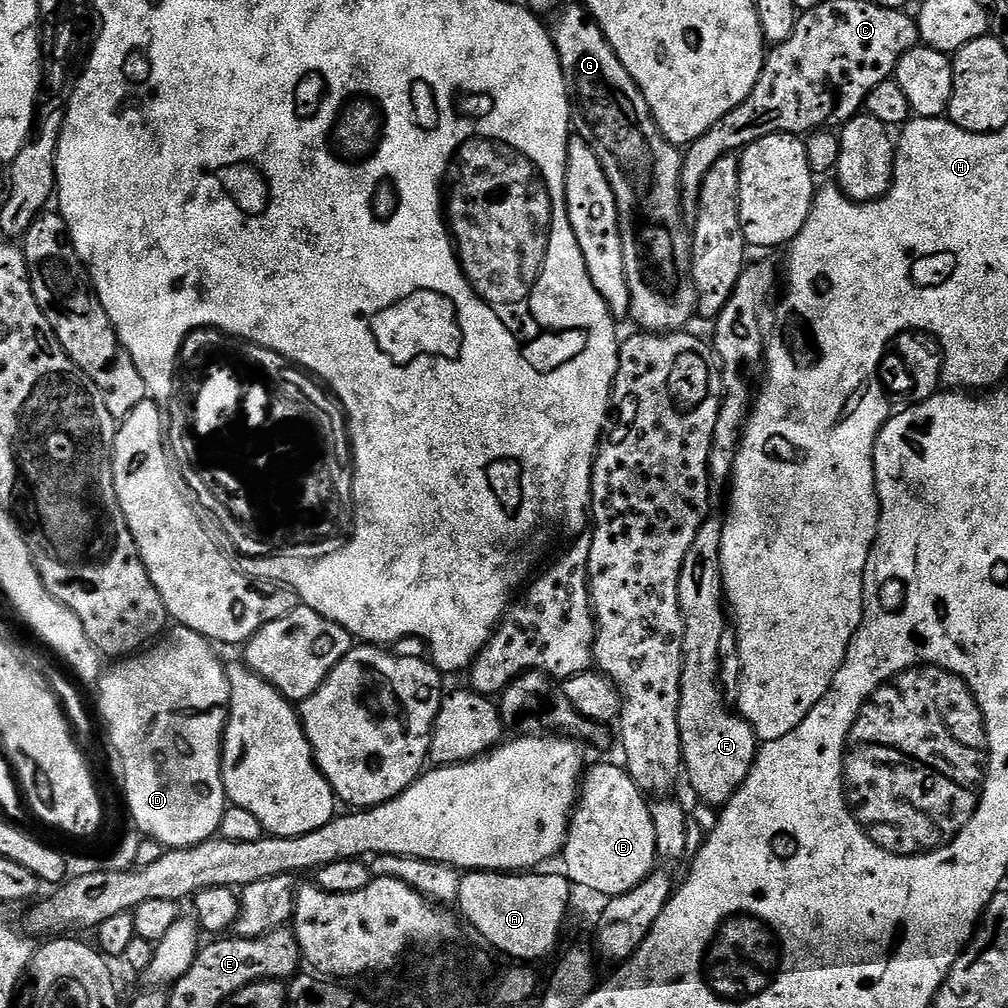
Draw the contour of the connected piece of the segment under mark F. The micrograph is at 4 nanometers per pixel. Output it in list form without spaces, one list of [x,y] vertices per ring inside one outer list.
[[[705,519],[690,550],[686,550],[686,562],[682,562],[682,574],[678,582],[678,602],[684,623],[684,661],[682,661],[682,678],[680,679],[680,705],[678,706],[678,730],[680,731],[680,754],[686,780],[708,804],[723,806],[730,797],[740,789],[742,782],[752,769],[756,760],[758,741],[756,731],[744,721],[743,716],[728,709],[726,699],[720,686],[720,643],[726,631],[726,593],[724,579],[720,576],[720,543],[722,542],[722,524],[719,519]]]

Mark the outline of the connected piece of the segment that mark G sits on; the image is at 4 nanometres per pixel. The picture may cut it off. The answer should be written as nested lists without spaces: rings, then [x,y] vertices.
[[[579,3],[561,7],[555,13],[556,21],[550,24],[552,33],[552,41],[556,47],[556,53],[560,59],[562,66],[562,74],[566,78],[566,86],[568,87],[568,100],[572,103],[572,127],[575,135],[580,136],[592,149],[598,158],[598,162],[602,162],[602,170],[606,174],[606,178],[610,182],[610,186],[616,195],[616,205],[618,206],[618,214],[620,215],[620,233],[622,234],[622,258],[626,266],[626,282],[630,292],[630,302],[632,303],[631,319],[636,319],[640,323],[641,329],[650,332],[674,332],[685,327],[684,324],[691,316],[697,315],[696,310],[696,290],[692,286],[692,242],[690,239],[689,225],[684,225],[686,213],[683,204],[680,203],[680,175],[682,174],[682,152],[677,145],[671,144],[667,138],[658,130],[658,126],[652,117],[650,106],[646,106],[646,98],[642,94],[642,90],[634,82],[634,78],[630,78],[630,74],[626,70],[626,66],[622,66],[622,62],[618,58],[618,54],[614,54],[614,50],[610,46],[610,42],[606,38],[606,34],[600,29],[600,23],[589,14],[588,9]]]

